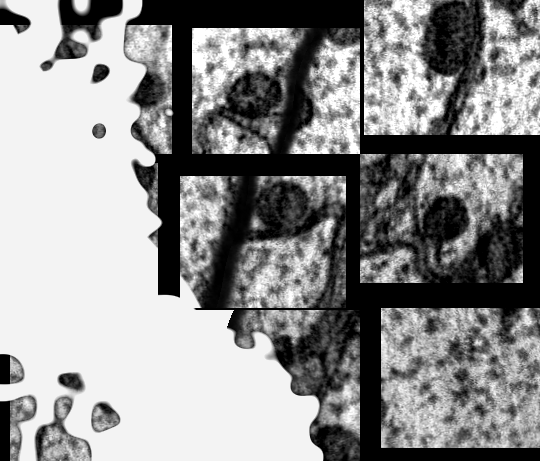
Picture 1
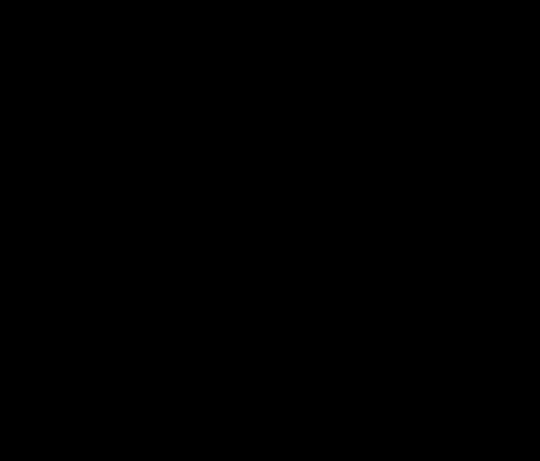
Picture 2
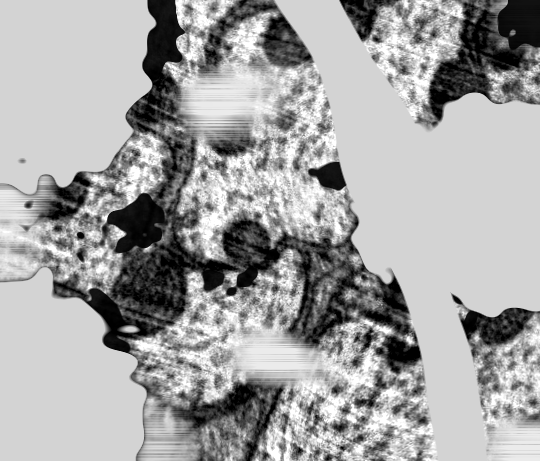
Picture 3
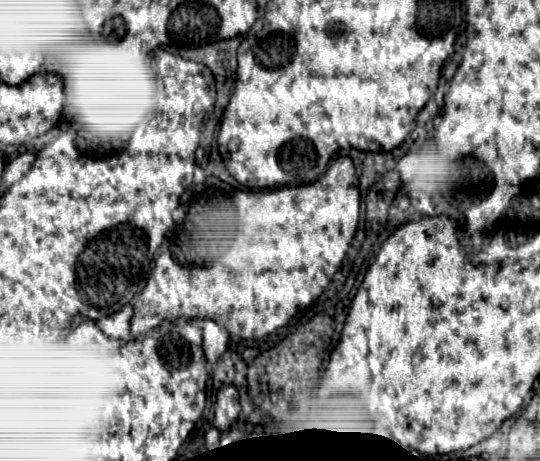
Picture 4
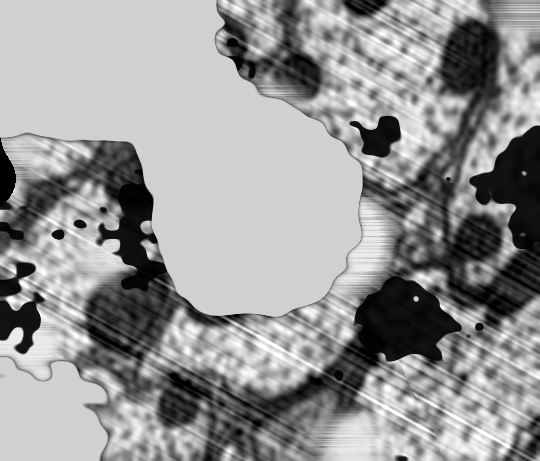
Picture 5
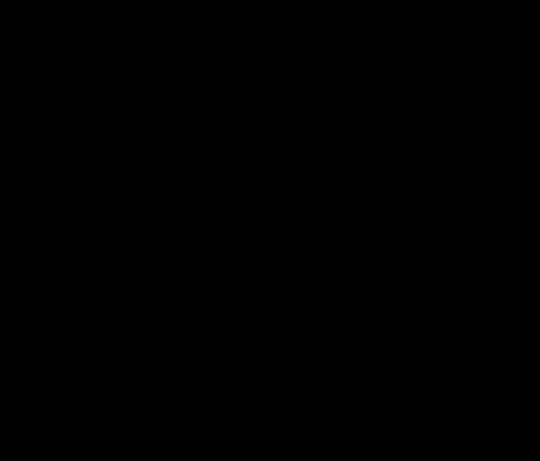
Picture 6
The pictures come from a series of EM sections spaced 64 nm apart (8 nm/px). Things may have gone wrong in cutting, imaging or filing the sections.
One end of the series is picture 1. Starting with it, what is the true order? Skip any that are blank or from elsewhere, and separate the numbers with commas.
1, 5, 4, 3

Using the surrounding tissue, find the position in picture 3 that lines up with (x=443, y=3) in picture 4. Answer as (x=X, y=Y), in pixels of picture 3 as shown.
(x=459, y=88)

